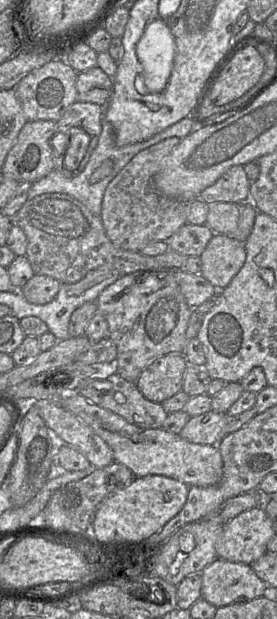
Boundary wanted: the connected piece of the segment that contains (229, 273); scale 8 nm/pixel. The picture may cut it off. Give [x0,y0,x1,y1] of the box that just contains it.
[200,234,246,291]

